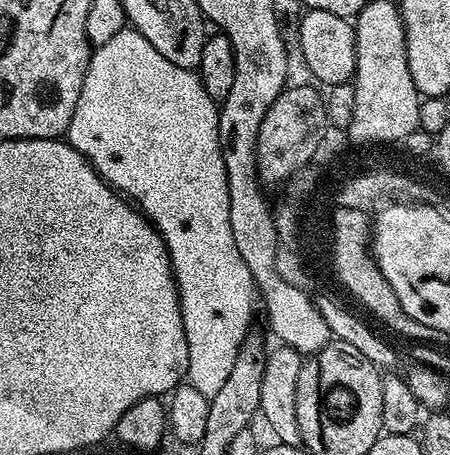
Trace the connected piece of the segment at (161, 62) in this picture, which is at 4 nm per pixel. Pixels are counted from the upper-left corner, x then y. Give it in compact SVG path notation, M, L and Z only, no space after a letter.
M126 26L110 42L101 48L95 49L88 59L88 69L82 82L82 92L78 94L78 104L74 106L74 118L70 118L70 126L66 133L66 143L78 154L82 154L110 187L115 188L121 196L127 198L160 233L168 251L168 261L172 264L172 277L176 280L176 289L180 295L180 313L182 326L186 330L186 346L188 347L188 375L187 383L192 384L199 394L211 397L218 394L218 390L225 384L230 369L234 367L234 358L238 358L238 350L244 344L244 339L250 335L248 328L252 324L252 311L258 308L258 289L252 280L250 266L242 262L242 254L238 254L238 246L234 246L234 230L230 230L230 194L226 182L226 166L222 162L222 150L218 138L218 122L220 110L217 101L206 94L199 75L190 69L174 66L169 59L164 58L146 40L140 32L131 26Z

